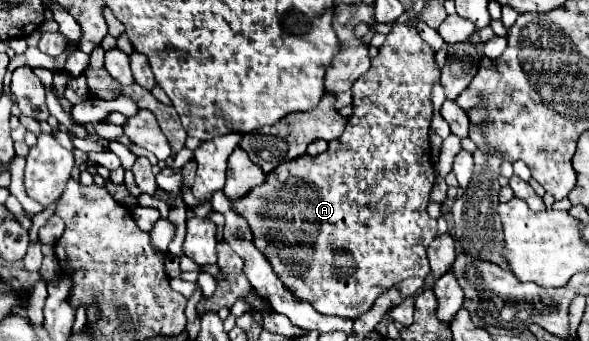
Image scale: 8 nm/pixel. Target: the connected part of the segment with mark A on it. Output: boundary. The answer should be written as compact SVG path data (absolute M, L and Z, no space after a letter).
M405 23L395 25L393 31L387 35L387 41L379 47L379 57L371 61L371 69L359 77L353 85L353 105L355 111L349 117L349 125L343 131L343 135L335 141L329 143L329 149L317 157L311 155L301 155L293 161L281 163L277 169L267 173L267 179L261 185L255 185L247 195L239 199L229 199L229 205L233 211L243 217L253 233L253 245L257 247L259 253L265 255L265 259L271 263L275 275L281 279L281 283L293 293L297 301L305 301L313 305L315 311L323 315L337 315L337 317L347 317L347 319L357 319L363 313L367 313L375 299L389 287L397 285L403 279L409 277L421 277L425 279L429 275L429 261L427 261L427 245L431 239L437 235L437 221L429 217L427 213L427 203L429 203L429 193L435 183L435 169L431 161L431 143L429 143L429 127L433 121L433 103L431 103L431 93L441 77L441 69L435 61L435 51L419 37L417 29L409 29Z

